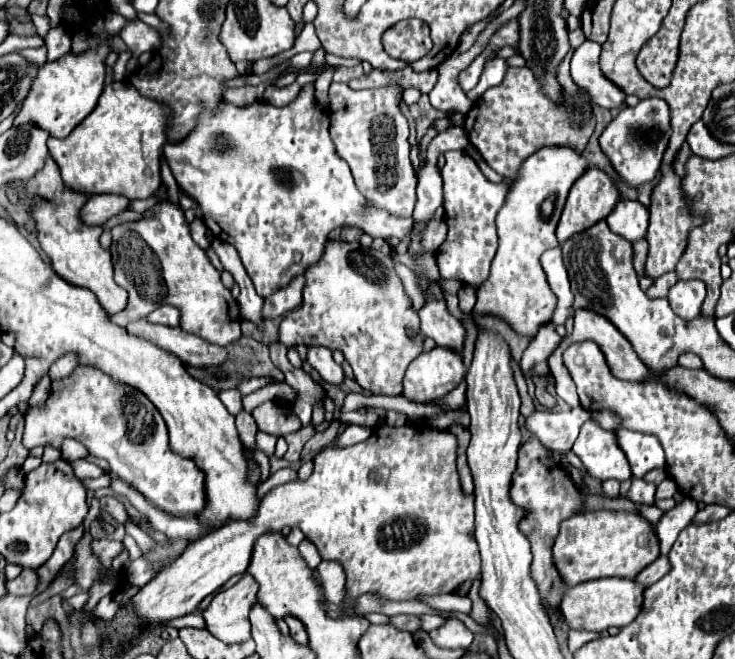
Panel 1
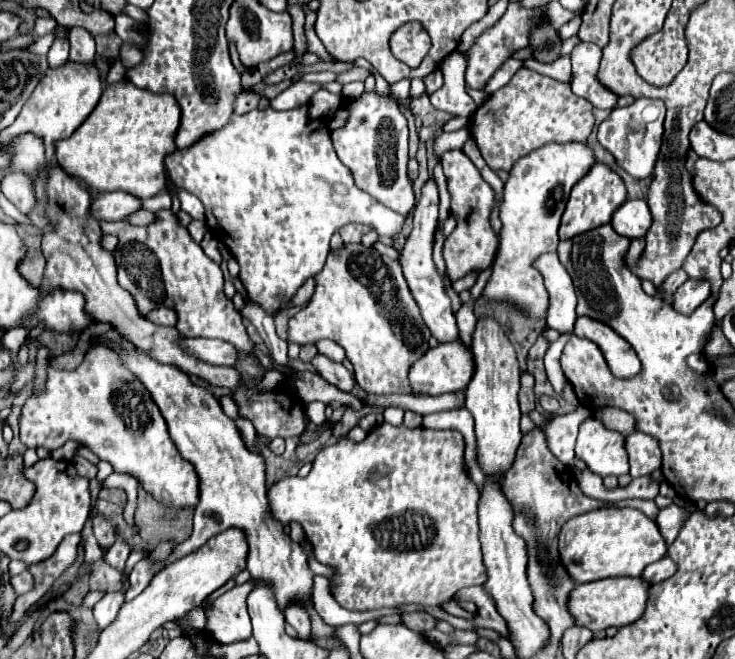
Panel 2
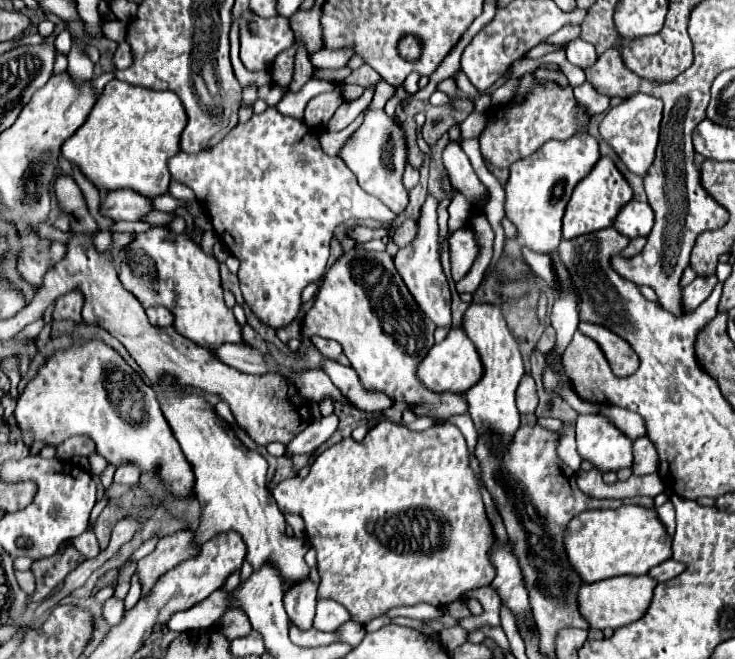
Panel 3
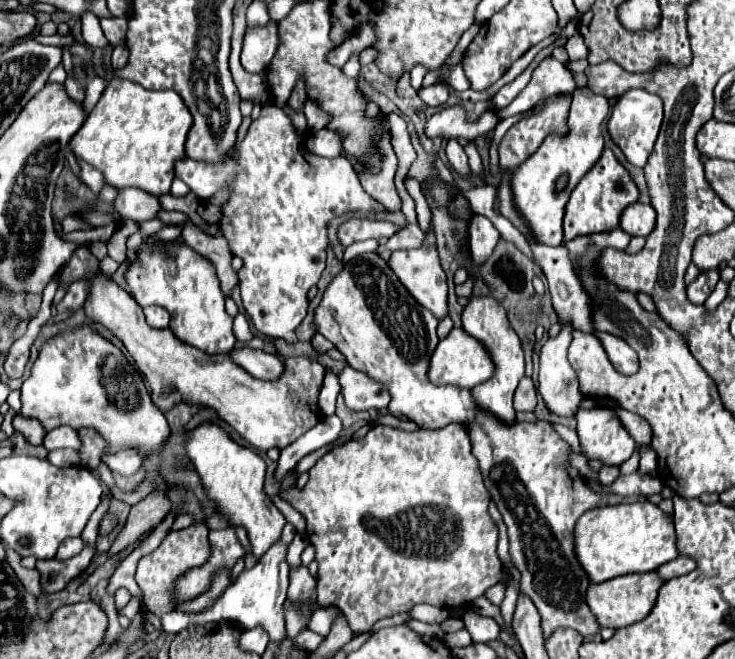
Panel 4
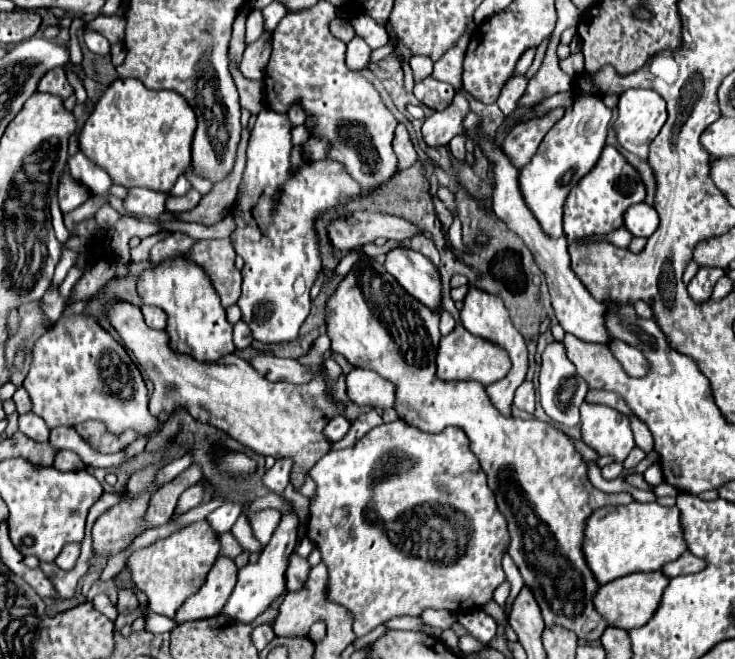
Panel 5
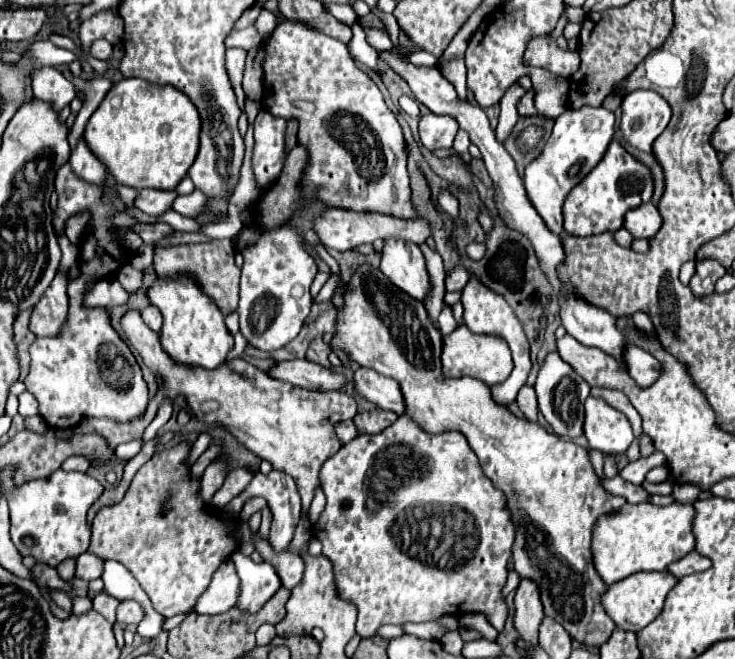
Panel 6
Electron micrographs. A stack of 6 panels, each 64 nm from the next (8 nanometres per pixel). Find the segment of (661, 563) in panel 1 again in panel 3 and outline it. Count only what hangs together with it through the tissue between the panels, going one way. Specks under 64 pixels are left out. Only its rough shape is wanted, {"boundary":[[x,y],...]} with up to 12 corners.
{"boundary":[[666,560],[648,574],[658,582],[678,576],[686,564]]}

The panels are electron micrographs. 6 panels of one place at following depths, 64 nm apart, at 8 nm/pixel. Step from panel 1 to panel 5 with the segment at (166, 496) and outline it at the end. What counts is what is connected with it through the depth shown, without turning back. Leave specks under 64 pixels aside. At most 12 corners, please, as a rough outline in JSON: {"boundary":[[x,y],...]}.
{"boundary":[[96,316],[58,320],[24,388],[48,428],[156,434],[148,390]]}

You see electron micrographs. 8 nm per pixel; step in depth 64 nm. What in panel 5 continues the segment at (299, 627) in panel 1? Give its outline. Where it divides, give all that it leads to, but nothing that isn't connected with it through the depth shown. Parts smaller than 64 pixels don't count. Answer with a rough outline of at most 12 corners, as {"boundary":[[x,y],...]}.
{"boundary":[[292,552],[288,560],[286,590],[300,590],[310,564]]}

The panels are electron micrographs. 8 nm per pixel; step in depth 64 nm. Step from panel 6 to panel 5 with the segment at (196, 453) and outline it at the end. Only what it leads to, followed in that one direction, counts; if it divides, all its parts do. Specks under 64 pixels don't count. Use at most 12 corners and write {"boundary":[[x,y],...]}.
{"boundary":[[184,455],[162,467],[156,474],[157,487],[173,480],[191,464]]}

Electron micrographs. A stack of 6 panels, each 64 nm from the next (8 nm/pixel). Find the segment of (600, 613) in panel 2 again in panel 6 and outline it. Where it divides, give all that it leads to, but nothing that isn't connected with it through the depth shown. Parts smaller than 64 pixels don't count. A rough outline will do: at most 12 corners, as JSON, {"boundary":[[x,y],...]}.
{"boundary":[[636,572],[602,604],[620,630],[640,632],[676,586],[670,572]]}

